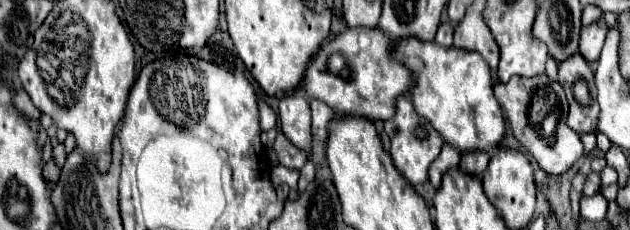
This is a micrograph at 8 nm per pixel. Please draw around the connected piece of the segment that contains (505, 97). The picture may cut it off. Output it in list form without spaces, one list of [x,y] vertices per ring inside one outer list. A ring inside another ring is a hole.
[[[538,74],[534,78],[522,78],[522,76],[514,76],[510,78],[506,84],[504,82],[496,82],[494,84],[494,96],[500,102],[502,110],[508,116],[510,128],[516,136],[516,140],[536,158],[536,162],[540,164],[542,170],[546,170],[548,174],[562,174],[566,172],[574,162],[578,162],[584,154],[584,146],[580,136],[568,128],[566,124],[566,114],[568,114],[568,100],[564,94],[564,88],[550,80],[546,74]],[[536,102],[560,102],[562,104],[562,118],[558,120],[556,128],[552,130],[552,134],[546,134],[542,130],[542,120],[546,118],[546,114],[538,114],[538,110],[532,110],[532,106]]]

